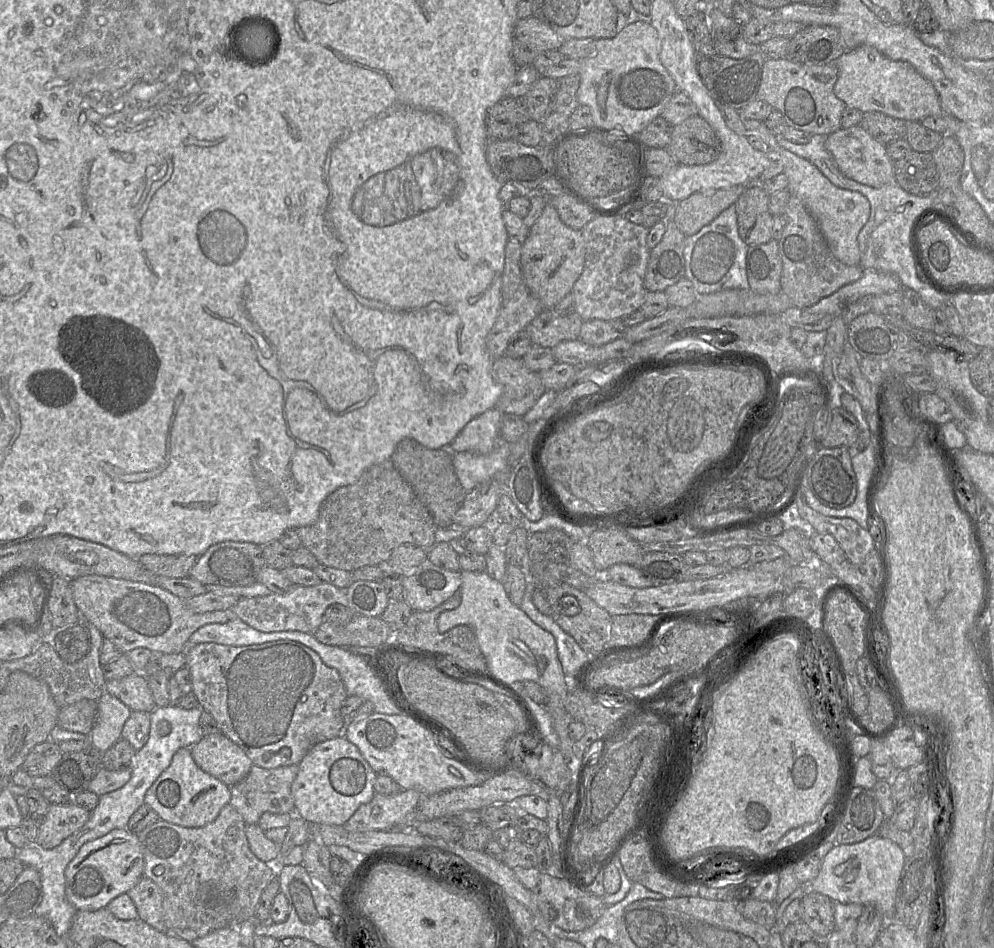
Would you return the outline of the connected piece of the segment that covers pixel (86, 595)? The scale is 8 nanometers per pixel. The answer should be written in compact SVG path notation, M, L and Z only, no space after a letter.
M85 575L71 580L73 598L81 614L81 621L94 625L123 654L135 648L147 648L155 655L185 652L189 637L200 627L210 623L226 623L238 618L230 609L205 613L190 611L180 597L155 584L135 582L101 575Z

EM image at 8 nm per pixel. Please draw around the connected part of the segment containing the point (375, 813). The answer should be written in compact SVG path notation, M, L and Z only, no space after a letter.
M402 790L396 795L375 793L372 800L361 805L343 825L351 832L387 831L398 825L412 825L411 813L420 802L416 790Z

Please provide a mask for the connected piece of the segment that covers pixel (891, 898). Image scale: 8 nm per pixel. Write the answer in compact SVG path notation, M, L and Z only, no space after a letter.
M878 834L858 843L840 844L822 859L819 874L809 883L809 887L828 896L833 902L874 906L886 922L894 920L894 904L905 858L899 845Z

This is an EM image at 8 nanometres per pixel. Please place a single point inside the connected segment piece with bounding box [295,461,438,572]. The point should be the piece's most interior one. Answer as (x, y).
(361, 524)

